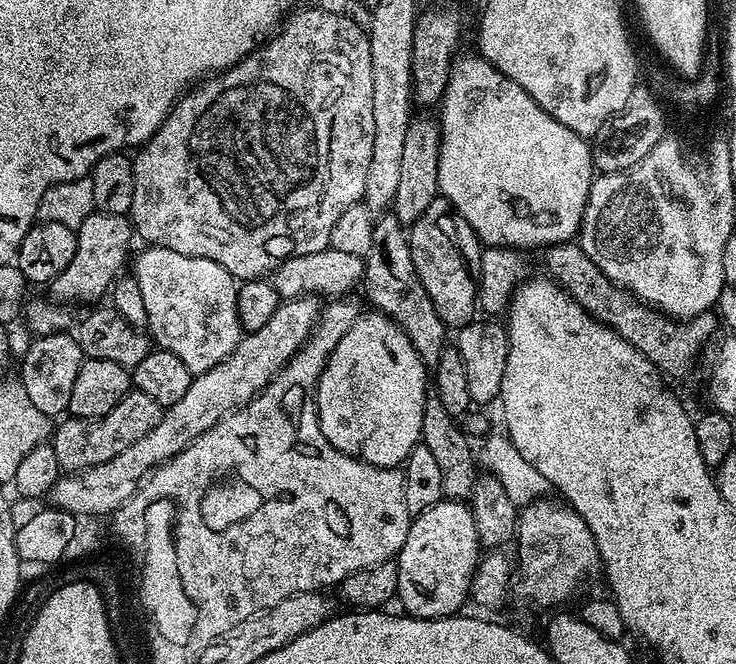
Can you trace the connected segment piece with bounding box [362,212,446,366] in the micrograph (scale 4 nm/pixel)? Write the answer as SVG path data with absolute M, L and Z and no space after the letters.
M386 212L375 219L372 230L374 243L365 256L362 292L368 295L372 303L369 305L375 311L383 312L409 336L424 363L434 366L446 346L446 326L442 318L438 318L438 310L434 310L434 302L430 302L430 294L426 294L418 270L414 270L405 225L394 212Z

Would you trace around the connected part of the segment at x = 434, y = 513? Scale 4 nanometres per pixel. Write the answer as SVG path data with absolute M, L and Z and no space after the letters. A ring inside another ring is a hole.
M439 500L430 510L415 513L408 526L408 537L395 557L398 570L398 604L418 620L454 616L470 600L472 577L482 559L482 545L476 529L476 513L465 501Z

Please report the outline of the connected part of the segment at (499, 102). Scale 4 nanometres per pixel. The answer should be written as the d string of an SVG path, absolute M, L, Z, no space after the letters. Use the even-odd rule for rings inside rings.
M473 54L473 56L457 55L452 61L452 73L450 82L446 86L446 94L442 103L439 105L438 123L440 126L440 153L438 154L438 186L440 187L439 195L451 202L466 218L466 222L476 232L477 238L481 245L491 246L494 248L514 248L517 250L529 250L528 248L540 248L551 246L553 244L563 244L571 241L579 233L582 214L586 210L586 198L590 194L590 186L594 179L594 169L592 166L592 150L589 141L585 137L574 134L562 122L558 122L518 82L506 78L495 66L483 56Z

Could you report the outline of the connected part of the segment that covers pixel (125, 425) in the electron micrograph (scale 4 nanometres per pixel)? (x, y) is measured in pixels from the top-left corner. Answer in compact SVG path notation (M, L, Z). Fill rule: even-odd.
M130 390L121 398L118 406L114 406L114 410L110 410L98 418L83 420L81 416L72 416L64 418L68 420L61 419L55 425L50 443L54 455L65 473L81 472L98 466L102 462L110 462L110 458L122 454L122 450L127 450L129 446L134 446L134 442L138 442L138 438L150 434L150 430L154 430L154 426L158 426L162 417L164 417L164 409L158 402L154 402L154 398Z

